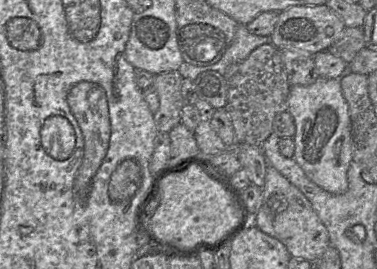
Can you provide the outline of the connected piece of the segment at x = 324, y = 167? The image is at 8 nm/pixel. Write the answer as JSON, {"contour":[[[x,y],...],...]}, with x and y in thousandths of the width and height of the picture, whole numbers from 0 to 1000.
{"contour":[[[846,286],[817,320],[772,320],[761,394],[785,472],[777,587],[812,654],[849,699],[881,721],[915,717],[936,539],[926,401],[907,346],[902,290]]]}

